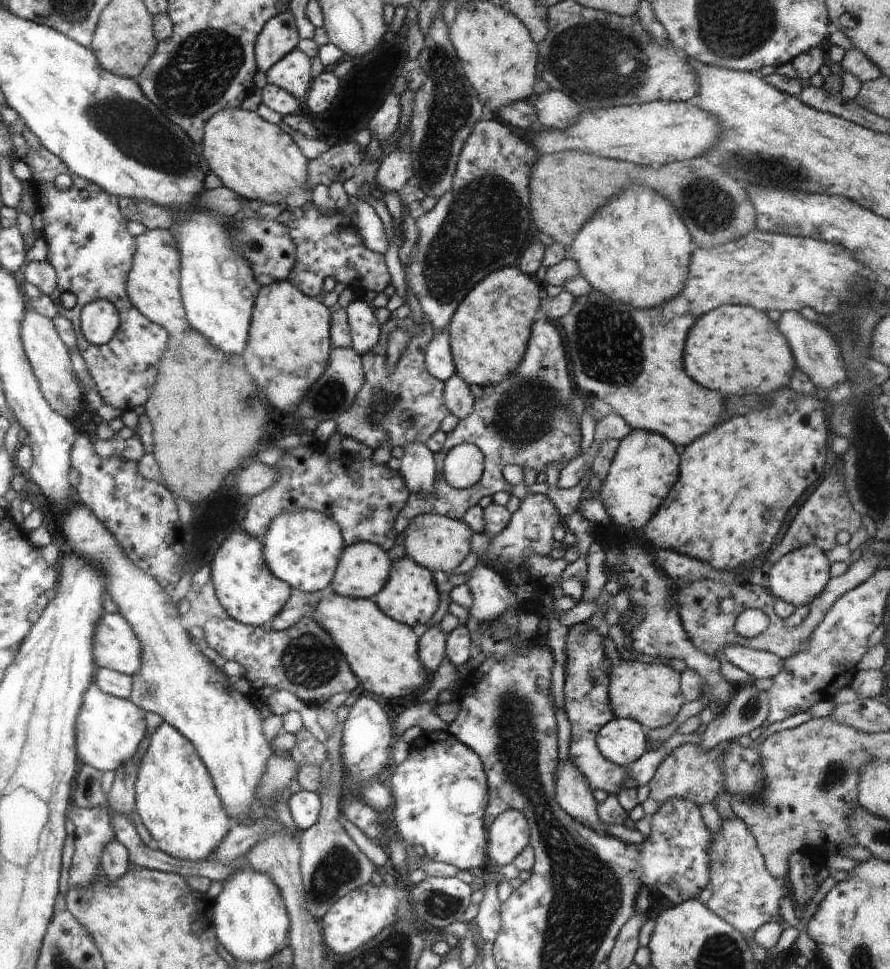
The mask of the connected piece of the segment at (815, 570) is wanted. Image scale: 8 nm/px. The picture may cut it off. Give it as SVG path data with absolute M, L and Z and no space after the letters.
M802 545L801 548L794 550L782 556L776 562L768 575L768 592L776 599L792 604L796 607L802 607L819 596L826 584L831 580L831 563L824 551L817 545Z

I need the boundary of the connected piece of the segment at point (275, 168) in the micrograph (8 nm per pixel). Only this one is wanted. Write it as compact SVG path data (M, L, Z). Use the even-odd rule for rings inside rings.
M240 107L224 108L203 124L202 158L225 188L250 201L287 204L289 209L303 207L311 190L305 186L309 160L294 140L276 124L265 122L257 112Z

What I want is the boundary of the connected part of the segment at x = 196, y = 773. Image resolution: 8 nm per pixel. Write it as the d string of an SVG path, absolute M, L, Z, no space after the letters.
M166 721L156 728L150 738L150 744L142 758L140 767L137 769L137 779L135 782L135 810L142 818L142 823L153 838L155 848L166 854L170 854L176 860L186 860L190 862L202 862L208 859L210 854L216 852L216 848L222 844L231 828L232 822L224 806L220 804L222 800L216 794L216 788L204 764L200 762L198 754L194 756L194 748L189 740L182 734L174 730Z

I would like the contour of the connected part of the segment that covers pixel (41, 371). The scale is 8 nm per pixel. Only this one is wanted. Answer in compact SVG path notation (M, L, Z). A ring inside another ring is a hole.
M34 310L26 312L24 322L21 324L21 340L25 356L29 360L37 381L40 382L45 400L49 402L56 413L60 413L71 423L80 423L80 417L74 417L74 406L78 404L82 392L72 374L72 364L70 364L70 356L68 356L69 348L64 346L65 342L61 340L53 320Z

